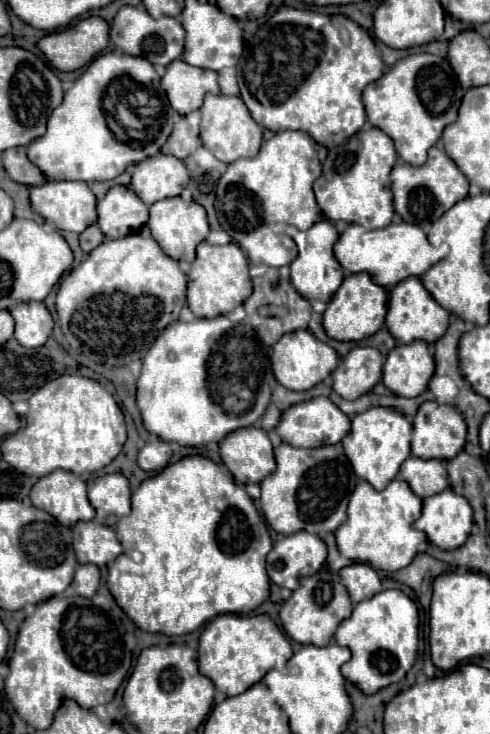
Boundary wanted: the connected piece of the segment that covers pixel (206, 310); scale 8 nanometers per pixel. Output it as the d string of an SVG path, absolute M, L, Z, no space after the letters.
M203 241L197 247L197 259L189 271L189 287L187 287L187 305L195 313L195 317L217 317L233 311L251 295L251 277L249 263L245 253L237 243L227 245L211 245Z

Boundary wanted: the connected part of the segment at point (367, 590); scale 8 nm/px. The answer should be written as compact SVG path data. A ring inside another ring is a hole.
M351 563L339 571L341 583L347 587L353 603L369 599L381 591L381 581L373 567L365 563Z

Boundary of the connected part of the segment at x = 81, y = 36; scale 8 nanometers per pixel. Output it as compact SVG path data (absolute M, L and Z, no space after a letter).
M87 17L87 19L81 19L75 25L63 29L63 31L45 35L37 45L55 69L75 71L75 69L81 69L81 67L89 65L109 45L109 23L101 17Z

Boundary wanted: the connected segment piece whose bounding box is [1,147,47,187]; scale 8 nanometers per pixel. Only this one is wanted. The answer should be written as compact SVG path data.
M7 149L5 153L1 153L1 161L5 171L9 173L9 177L21 185L33 187L33 185L43 185L47 183L43 173L27 159L27 149Z

